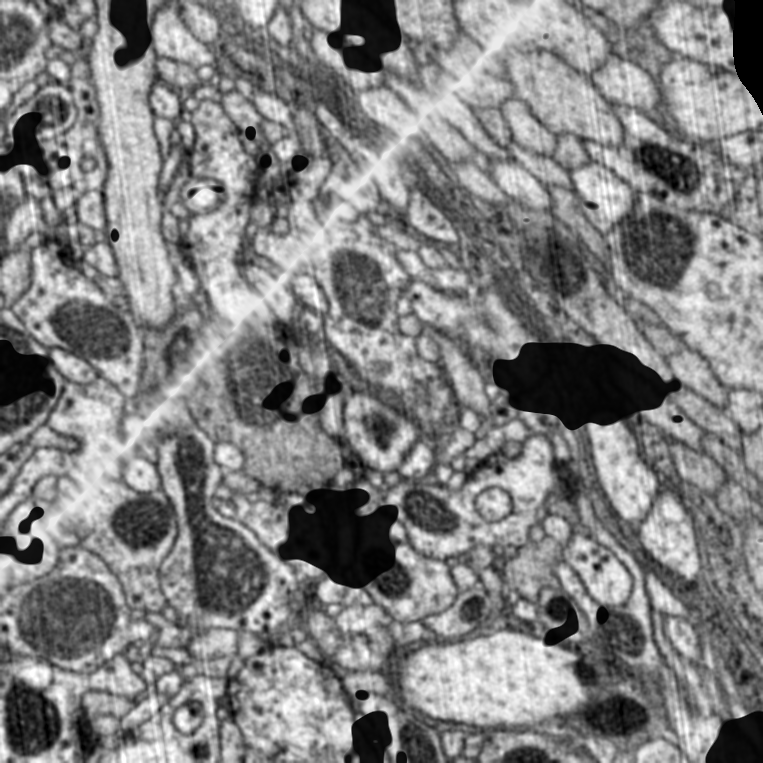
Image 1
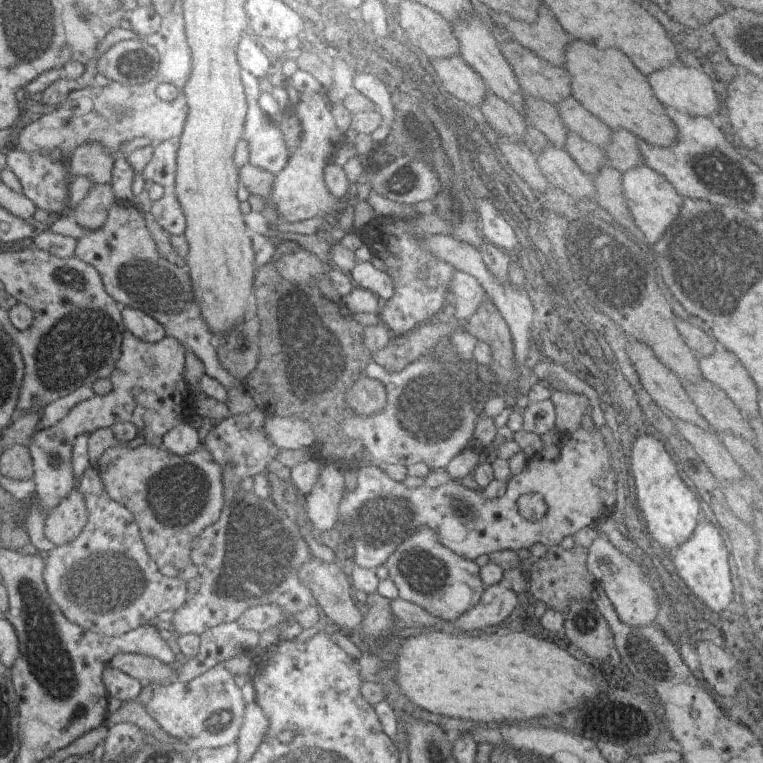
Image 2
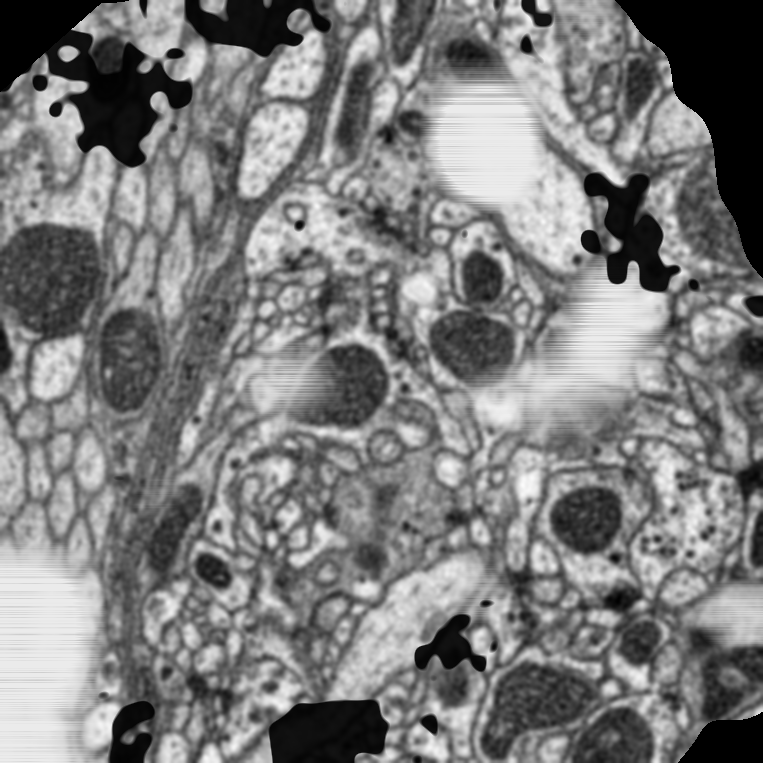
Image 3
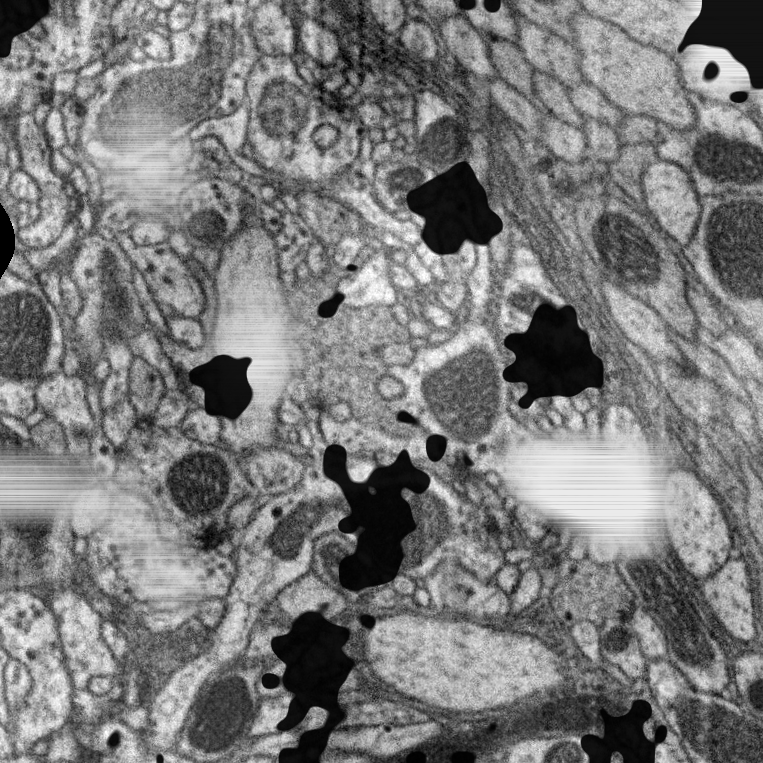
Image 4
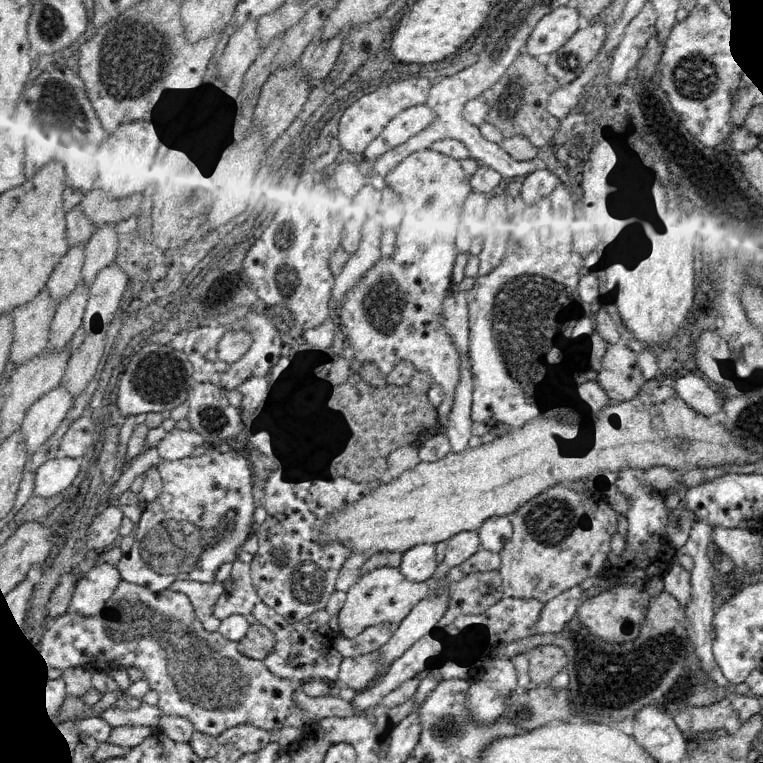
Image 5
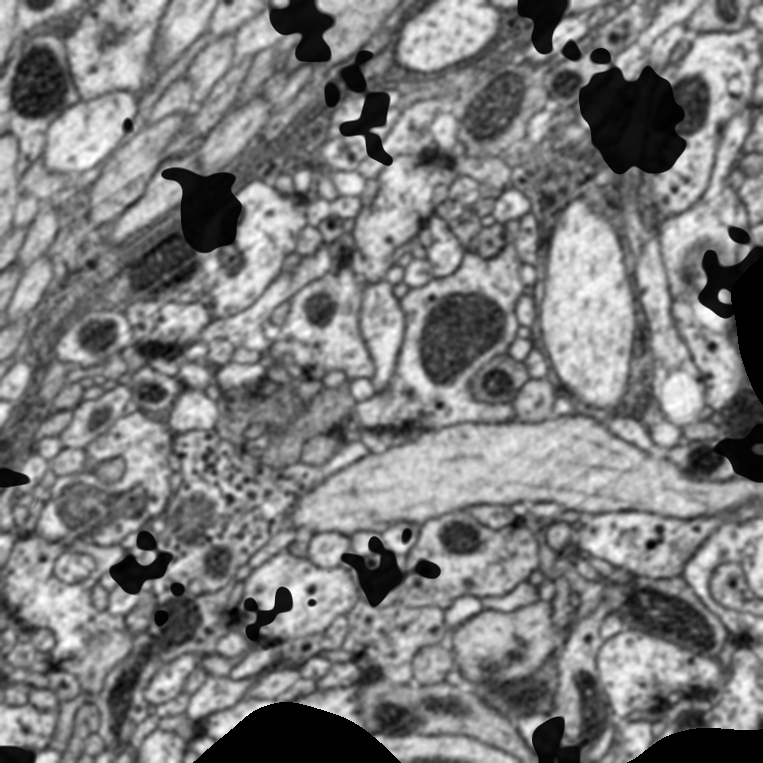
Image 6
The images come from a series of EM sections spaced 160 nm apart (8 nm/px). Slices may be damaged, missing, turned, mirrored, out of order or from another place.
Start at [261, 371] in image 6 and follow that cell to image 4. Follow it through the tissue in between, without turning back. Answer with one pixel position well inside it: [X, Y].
[372, 287]

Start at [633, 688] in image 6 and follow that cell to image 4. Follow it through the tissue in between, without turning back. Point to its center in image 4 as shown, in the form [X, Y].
[29, 628]

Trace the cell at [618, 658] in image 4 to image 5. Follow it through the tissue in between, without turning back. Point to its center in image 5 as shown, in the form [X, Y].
[566, 63]

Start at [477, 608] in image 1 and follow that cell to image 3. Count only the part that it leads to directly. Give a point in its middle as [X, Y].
[453, 213]

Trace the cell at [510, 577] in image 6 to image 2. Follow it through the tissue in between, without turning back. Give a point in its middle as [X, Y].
[174, 499]

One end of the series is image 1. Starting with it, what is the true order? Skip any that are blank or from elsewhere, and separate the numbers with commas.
1, 2, 3, 4, 5, 6

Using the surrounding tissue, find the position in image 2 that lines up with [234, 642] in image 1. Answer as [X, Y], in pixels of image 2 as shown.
[259, 620]

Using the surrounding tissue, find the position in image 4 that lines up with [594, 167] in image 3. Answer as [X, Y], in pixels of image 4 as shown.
[456, 733]

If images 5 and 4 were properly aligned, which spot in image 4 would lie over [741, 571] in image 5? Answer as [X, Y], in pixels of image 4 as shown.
[89, 648]

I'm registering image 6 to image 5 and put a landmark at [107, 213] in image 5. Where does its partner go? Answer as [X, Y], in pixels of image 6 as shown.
[61, 170]

